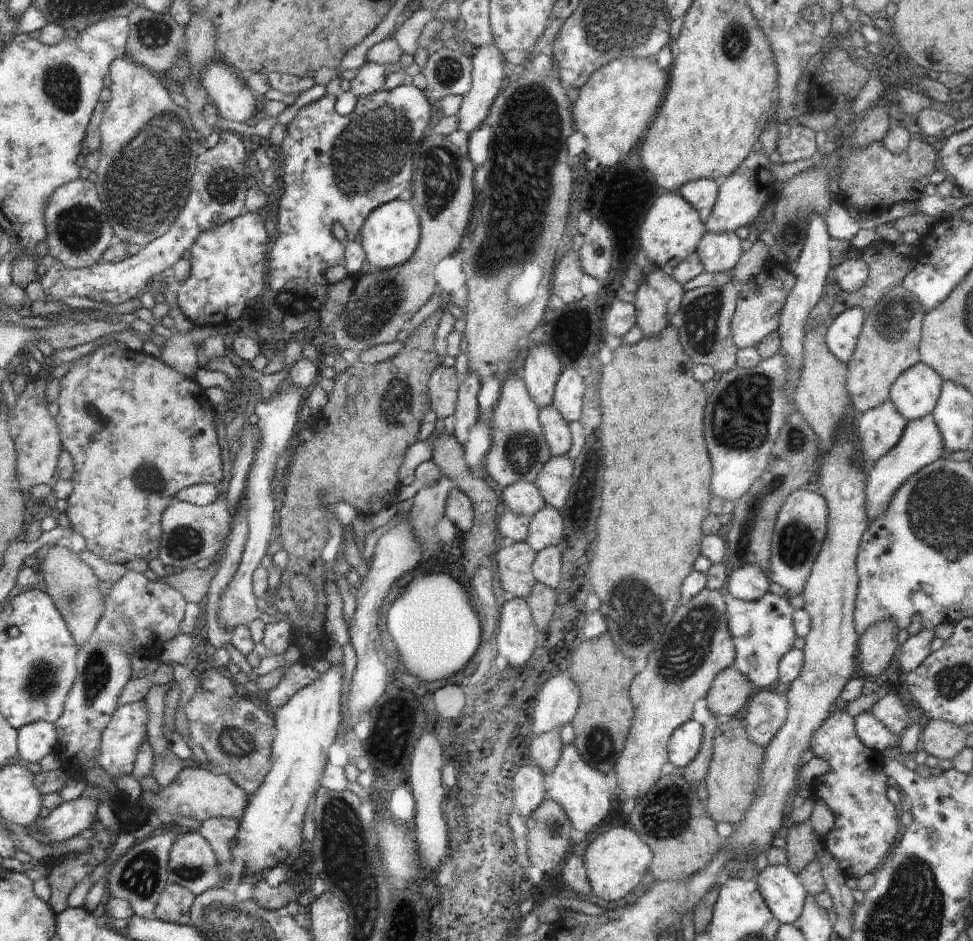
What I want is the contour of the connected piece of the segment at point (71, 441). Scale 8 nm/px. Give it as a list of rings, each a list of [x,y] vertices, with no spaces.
[[[116,341],[104,342],[100,346],[96,346],[93,353],[72,361],[72,366],[68,369],[67,374],[60,379],[60,393],[54,403],[53,415],[59,428],[62,446],[70,452],[70,456],[74,460],[74,472],[71,479],[73,491],[67,498],[66,516],[71,522],[71,528],[86,539],[84,550],[90,550],[106,562],[125,565],[132,559],[140,559],[148,563],[154,558],[159,558],[162,534],[161,518],[163,512],[170,506],[171,500],[174,499],[174,494],[198,483],[210,483],[218,487],[220,481],[227,475],[222,468],[221,458],[224,450],[222,450],[217,433],[219,416],[216,414],[211,400],[204,396],[204,388],[194,378],[187,379],[160,359],[148,354],[138,356],[136,352],[121,350]]]

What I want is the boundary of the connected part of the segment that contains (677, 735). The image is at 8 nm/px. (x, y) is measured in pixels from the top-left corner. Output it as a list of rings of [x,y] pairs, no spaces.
[[[694,719],[686,721],[671,735],[667,744],[668,758],[678,768],[685,767],[701,747],[703,726]]]

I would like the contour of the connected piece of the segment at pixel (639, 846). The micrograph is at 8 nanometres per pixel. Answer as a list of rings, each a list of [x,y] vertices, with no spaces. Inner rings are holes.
[[[626,826],[611,828],[593,840],[582,857],[587,877],[593,893],[602,900],[622,900],[630,894],[644,878],[646,870],[651,865],[653,854],[651,848],[633,831]]]

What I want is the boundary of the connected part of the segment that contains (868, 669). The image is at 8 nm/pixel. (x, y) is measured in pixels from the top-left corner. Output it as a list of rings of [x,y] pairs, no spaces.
[[[880,621],[869,626],[858,641],[858,665],[868,676],[878,676],[884,672],[900,647],[896,641],[899,632],[893,621]]]

